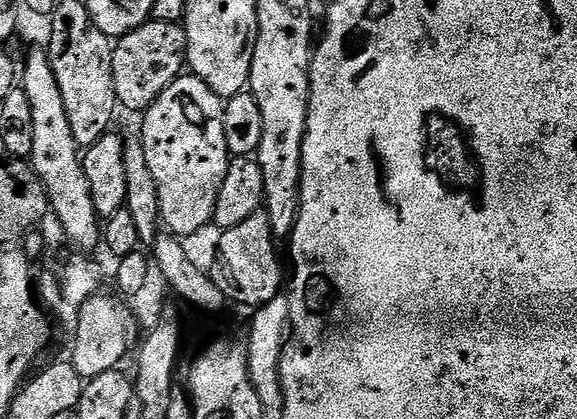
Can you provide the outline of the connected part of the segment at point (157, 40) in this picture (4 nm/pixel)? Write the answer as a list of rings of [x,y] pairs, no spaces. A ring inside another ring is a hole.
[[[152,20],[116,39],[113,47],[115,96],[122,107],[144,112],[187,66],[187,36],[184,25]],[[182,69],[182,70],[181,70]]]

